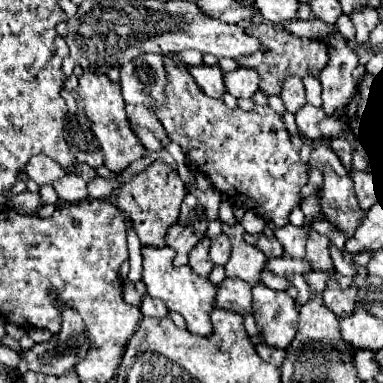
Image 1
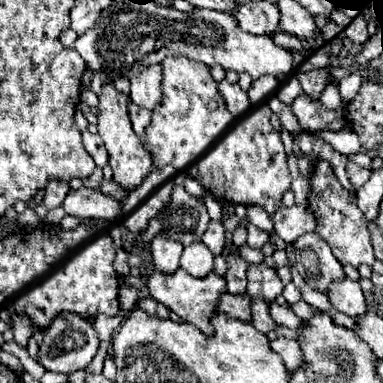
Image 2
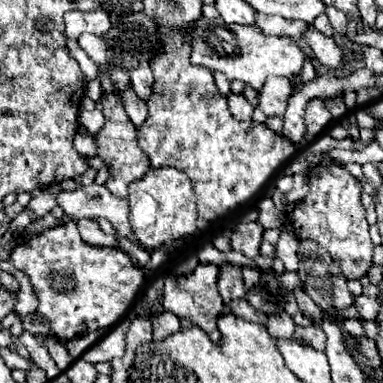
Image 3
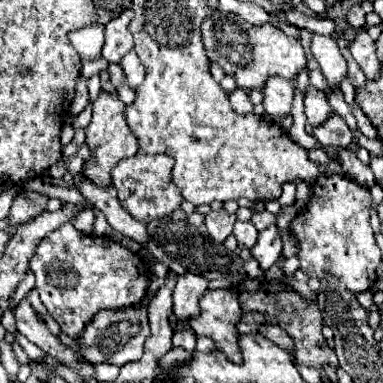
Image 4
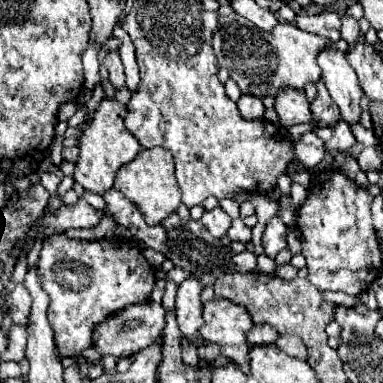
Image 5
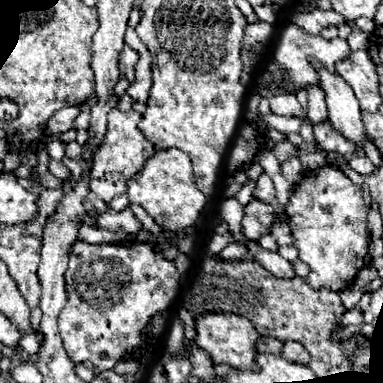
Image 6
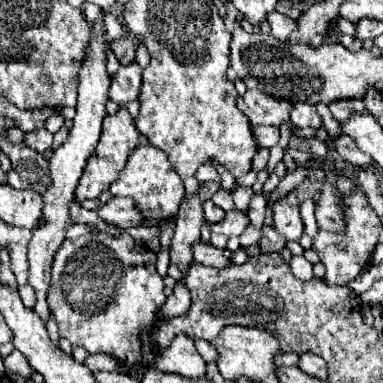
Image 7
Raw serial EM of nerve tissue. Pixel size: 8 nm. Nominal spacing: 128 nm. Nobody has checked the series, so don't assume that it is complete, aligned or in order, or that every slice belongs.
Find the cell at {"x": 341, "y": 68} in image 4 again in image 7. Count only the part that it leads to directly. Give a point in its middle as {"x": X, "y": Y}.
{"x": 368, "y": 135}

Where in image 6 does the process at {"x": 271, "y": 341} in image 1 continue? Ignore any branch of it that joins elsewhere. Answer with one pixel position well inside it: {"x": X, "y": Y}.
{"x": 258, "y": 215}

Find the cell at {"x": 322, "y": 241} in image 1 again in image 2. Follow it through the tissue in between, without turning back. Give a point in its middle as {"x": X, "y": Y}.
{"x": 316, "y": 262}

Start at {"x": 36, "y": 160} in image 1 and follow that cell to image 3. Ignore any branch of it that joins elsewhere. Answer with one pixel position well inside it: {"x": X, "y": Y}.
{"x": 41, "y": 204}

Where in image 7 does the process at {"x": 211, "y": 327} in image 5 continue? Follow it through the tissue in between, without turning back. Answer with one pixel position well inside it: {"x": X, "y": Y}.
{"x": 242, "y": 351}

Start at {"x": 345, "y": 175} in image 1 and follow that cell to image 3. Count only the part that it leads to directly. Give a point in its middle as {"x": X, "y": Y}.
{"x": 334, "y": 218}

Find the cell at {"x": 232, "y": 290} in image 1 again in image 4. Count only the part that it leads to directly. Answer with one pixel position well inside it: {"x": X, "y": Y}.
{"x": 272, "y": 332}

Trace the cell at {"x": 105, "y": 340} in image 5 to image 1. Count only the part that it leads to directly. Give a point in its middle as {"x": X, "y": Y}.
{"x": 71, "y": 345}

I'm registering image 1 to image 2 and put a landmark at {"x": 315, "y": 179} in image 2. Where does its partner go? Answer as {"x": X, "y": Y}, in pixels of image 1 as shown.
{"x": 327, "y": 192}

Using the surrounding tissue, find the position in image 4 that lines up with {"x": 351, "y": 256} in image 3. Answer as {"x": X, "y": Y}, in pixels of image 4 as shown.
{"x": 358, "y": 265}

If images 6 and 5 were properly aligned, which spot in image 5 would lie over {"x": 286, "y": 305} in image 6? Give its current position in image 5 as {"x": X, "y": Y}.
{"x": 297, "y": 309}

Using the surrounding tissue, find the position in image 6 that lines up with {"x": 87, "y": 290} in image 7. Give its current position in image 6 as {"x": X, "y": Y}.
{"x": 104, "y": 296}

